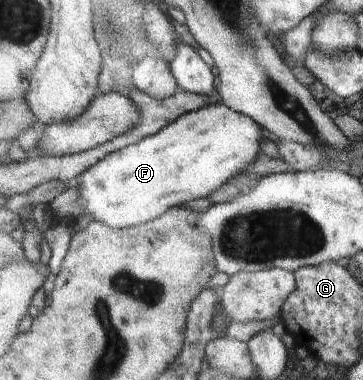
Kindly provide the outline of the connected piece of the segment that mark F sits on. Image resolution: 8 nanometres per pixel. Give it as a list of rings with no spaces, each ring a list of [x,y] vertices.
[[[224,102],[181,116],[157,135],[112,153],[81,175],[78,188],[85,214],[92,216],[93,221],[121,229],[155,221],[165,212],[192,200],[210,198],[226,183],[246,172],[263,155],[260,146],[264,140],[262,127],[251,116],[230,108]]]

